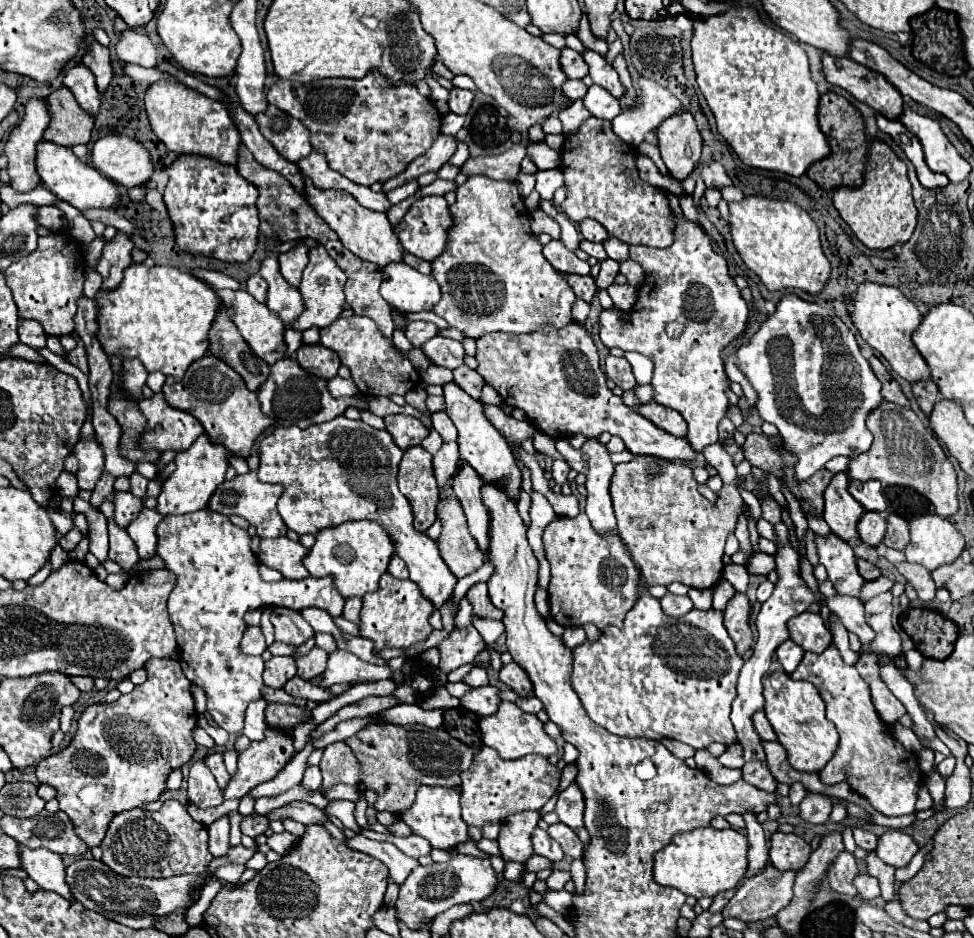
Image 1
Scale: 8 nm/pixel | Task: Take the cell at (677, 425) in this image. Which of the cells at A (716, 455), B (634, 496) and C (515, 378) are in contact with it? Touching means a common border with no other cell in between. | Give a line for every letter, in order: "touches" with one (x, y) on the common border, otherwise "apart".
A: apart
B: apart
C: touches (658, 426)

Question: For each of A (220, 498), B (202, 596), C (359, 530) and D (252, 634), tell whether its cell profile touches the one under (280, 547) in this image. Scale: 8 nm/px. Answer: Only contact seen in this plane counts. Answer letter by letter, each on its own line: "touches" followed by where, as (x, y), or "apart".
A: touches (273, 537)
B: touches (296, 579)
C: touches (304, 564)
D: apart

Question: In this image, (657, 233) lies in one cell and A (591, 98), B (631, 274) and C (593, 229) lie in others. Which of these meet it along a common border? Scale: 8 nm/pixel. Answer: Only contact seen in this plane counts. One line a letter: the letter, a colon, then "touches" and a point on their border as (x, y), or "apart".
A: touches (600, 118)
B: apart
C: touches (596, 221)

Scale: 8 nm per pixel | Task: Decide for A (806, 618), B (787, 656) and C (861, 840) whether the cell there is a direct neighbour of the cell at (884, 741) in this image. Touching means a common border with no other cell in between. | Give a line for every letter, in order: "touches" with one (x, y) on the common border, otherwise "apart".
A: touches (816, 652)
B: touches (799, 663)
C: apart

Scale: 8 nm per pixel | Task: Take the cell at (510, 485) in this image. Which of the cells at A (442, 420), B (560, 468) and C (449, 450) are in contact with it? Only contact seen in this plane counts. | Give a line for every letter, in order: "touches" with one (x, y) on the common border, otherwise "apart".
A: touches (452, 423)
B: apart
C: touches (458, 450)

